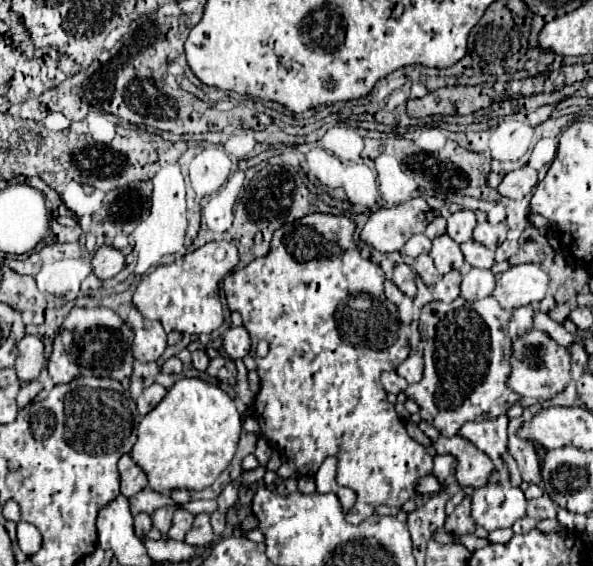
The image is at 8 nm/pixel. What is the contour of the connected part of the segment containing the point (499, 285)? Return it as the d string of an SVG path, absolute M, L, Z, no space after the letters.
M520 264L508 268L496 282L494 298L502 308L520 308L544 298L548 274L538 264Z

